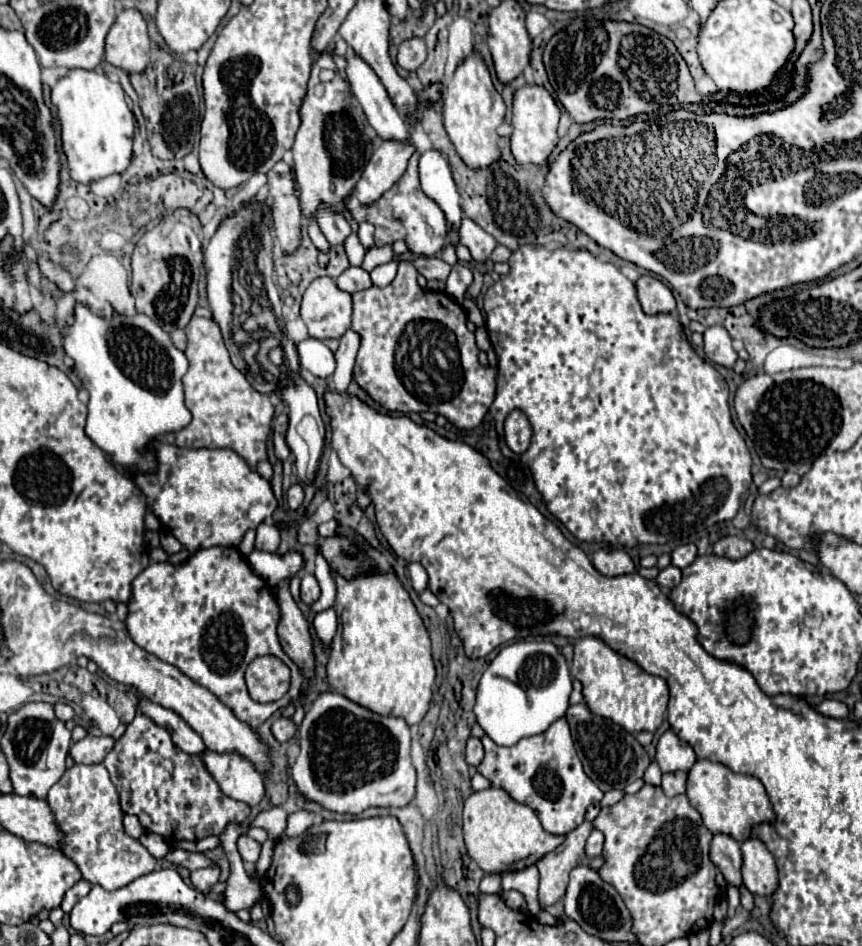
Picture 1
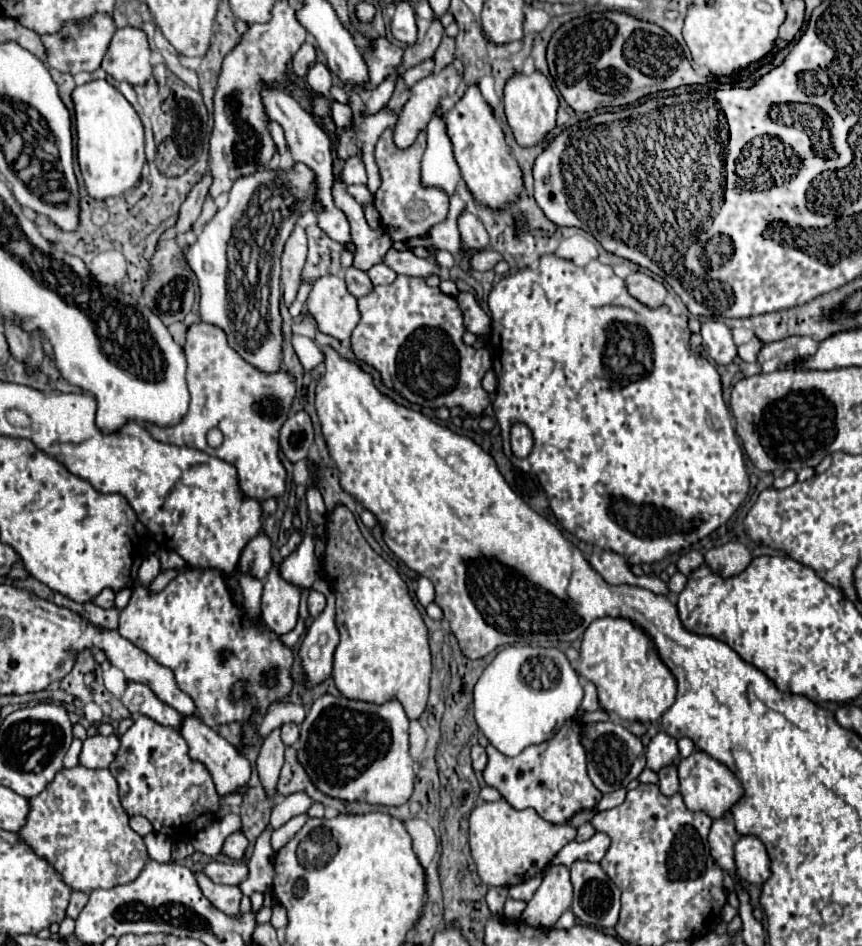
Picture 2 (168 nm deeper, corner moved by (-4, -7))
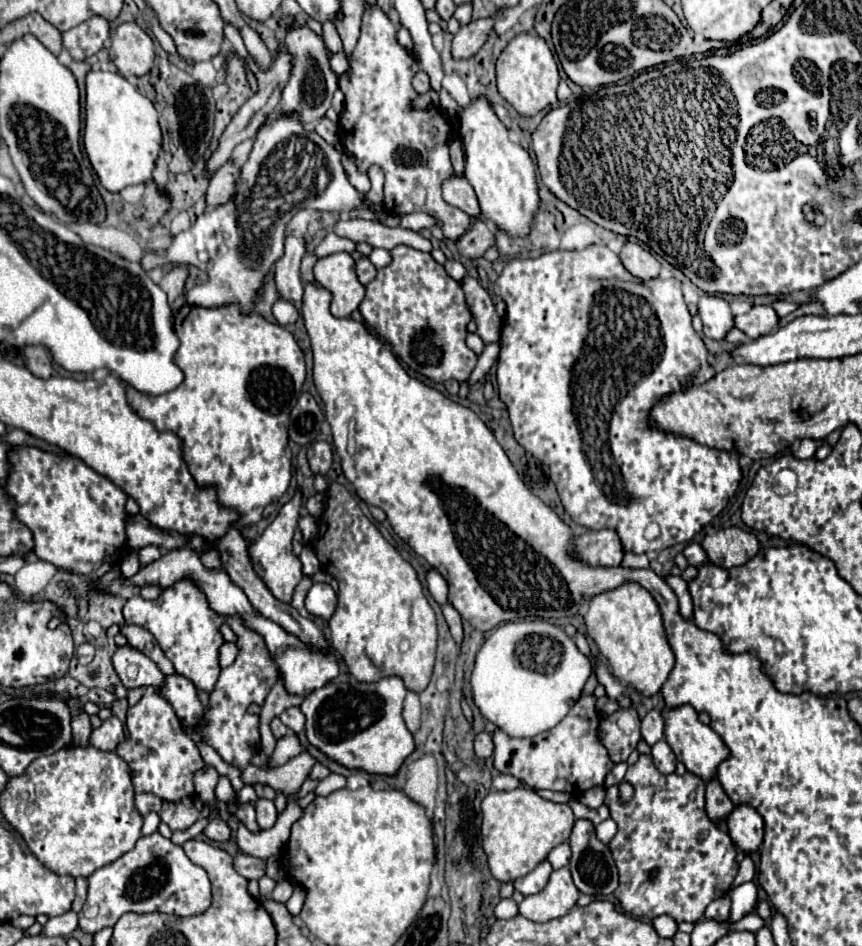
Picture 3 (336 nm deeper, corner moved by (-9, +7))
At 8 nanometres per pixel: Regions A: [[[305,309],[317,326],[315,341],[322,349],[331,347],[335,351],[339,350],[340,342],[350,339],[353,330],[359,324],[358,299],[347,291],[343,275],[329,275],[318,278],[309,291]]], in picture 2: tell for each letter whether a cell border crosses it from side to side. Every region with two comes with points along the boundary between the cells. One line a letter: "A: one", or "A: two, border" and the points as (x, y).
A: two, border (317, 329), (329, 335), (340, 341)

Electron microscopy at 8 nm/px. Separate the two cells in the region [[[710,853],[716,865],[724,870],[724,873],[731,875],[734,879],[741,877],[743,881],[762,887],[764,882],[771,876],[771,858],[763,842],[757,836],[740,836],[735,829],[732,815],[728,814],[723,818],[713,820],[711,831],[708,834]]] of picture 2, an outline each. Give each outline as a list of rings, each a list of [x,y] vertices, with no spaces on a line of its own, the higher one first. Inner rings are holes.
[[[732,815],[713,820],[711,831],[708,834],[710,853],[716,865],[724,870],[724,873],[737,879],[737,867],[735,864],[735,843],[741,838],[735,829]]]
[[[741,836],[734,853],[738,877],[762,887],[771,876],[771,858],[763,842],[757,836]]]

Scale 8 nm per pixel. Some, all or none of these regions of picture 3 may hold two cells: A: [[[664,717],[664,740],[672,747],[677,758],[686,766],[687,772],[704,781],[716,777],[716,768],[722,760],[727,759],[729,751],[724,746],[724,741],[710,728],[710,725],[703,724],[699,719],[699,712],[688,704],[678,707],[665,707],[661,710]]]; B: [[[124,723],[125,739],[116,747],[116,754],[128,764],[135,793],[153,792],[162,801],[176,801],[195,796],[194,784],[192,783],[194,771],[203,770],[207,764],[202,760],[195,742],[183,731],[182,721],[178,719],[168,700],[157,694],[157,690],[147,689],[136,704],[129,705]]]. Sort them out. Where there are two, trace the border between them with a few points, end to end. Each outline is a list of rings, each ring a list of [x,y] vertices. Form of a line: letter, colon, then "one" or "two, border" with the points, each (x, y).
A: one
B: one

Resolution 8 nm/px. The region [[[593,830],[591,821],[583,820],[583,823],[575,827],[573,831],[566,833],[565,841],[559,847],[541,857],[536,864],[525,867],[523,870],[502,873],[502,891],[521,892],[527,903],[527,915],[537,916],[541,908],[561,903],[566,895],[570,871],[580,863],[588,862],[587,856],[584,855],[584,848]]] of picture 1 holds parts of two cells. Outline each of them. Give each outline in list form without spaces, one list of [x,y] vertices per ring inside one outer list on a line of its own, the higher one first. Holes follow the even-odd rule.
[[[583,820],[573,831],[566,833],[565,841],[559,847],[537,861],[540,875],[538,901],[541,908],[548,908],[564,900],[570,871],[580,863],[588,862],[584,848],[593,830],[591,821]]]
[[[536,864],[523,870],[502,873],[502,891],[519,891],[527,903],[527,915],[537,916],[541,910],[538,901],[538,884],[540,880]]]

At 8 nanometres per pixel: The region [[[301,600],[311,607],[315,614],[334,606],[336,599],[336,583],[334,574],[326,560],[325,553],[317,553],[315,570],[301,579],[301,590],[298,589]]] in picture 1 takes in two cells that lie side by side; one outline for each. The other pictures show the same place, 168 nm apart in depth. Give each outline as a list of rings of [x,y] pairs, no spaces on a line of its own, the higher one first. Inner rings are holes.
[[[323,551],[317,553],[317,557],[315,557],[315,570],[312,569],[312,572],[315,579],[317,579],[321,591],[319,599],[310,605],[311,611],[317,614],[320,611],[325,611],[325,609],[334,606],[336,599],[334,574],[332,574],[332,569]]]
[[[309,572],[309,575],[305,575],[301,579],[301,590],[298,589],[298,592],[301,595],[300,601],[303,601],[306,605],[310,606],[319,599],[321,591],[313,572]]]

